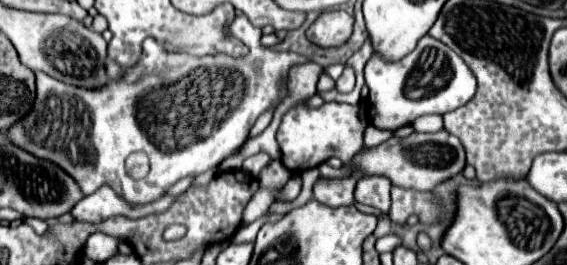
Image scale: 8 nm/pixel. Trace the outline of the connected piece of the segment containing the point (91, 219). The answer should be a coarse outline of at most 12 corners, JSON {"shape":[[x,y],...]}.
{"shape":[[110,187],[82,197],[76,221],[100,223],[112,215],[140,219],[166,211],[174,197],[130,205]]}

